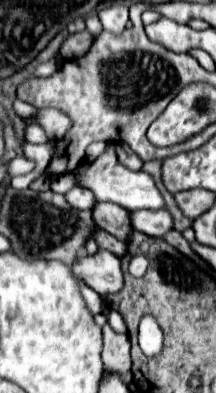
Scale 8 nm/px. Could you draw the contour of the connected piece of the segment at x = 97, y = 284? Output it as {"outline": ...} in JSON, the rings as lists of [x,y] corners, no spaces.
{"outline":[[[98,250],[94,256],[82,256],[72,266],[72,272],[98,294],[120,292],[124,286],[122,262],[108,250]]]}

